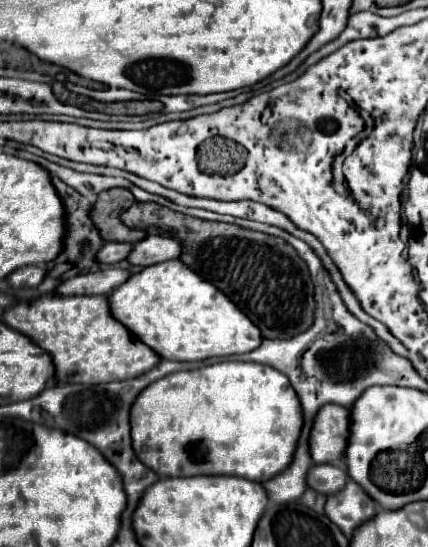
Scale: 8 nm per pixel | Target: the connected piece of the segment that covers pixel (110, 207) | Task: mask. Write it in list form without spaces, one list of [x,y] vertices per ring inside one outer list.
[[[109,189],[103,191],[93,207],[93,221],[97,223],[103,239],[107,241],[129,241],[139,243],[145,239],[143,231],[129,229],[121,221],[121,213],[135,203],[135,197],[129,189]]]

